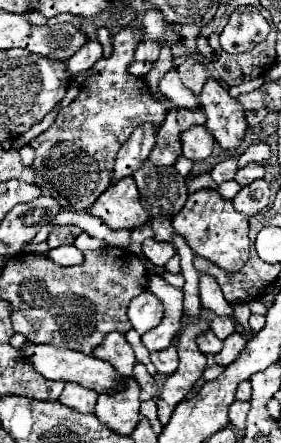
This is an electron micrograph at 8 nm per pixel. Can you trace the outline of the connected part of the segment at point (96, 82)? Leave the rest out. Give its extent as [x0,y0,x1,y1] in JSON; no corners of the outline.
[30,29,166,211]

